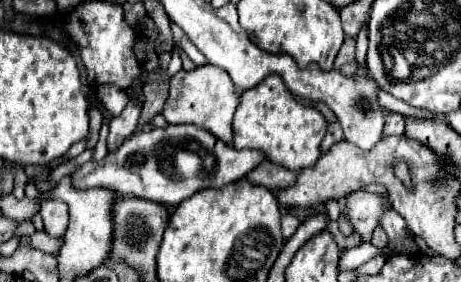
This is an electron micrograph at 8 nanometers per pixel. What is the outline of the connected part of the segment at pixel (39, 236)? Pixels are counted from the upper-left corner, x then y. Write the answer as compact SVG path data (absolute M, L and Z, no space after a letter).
M35 230L29 236L29 242L31 242L33 248L39 248L39 250L43 250L47 254L57 254L57 250L61 248L61 238L51 238L49 234L39 232L39 230Z

